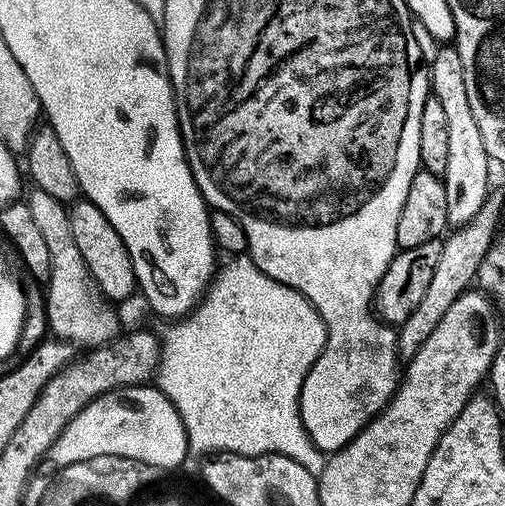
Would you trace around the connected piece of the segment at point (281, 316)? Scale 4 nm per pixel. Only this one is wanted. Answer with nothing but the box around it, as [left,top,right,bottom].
[155,255,327,475]

